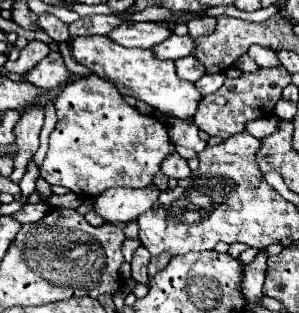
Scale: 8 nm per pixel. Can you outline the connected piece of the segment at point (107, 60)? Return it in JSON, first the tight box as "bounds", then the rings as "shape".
{"bounds":[70,36,202,120],"shape":[[[108,36],[72,38],[70,42],[72,42],[74,60],[90,68],[96,76],[112,82],[120,90],[120,94],[134,96],[136,100],[144,100],[152,108],[160,110],[162,114],[172,114],[180,120],[188,120],[194,116],[202,96],[198,94],[192,82],[180,80],[176,76],[176,68],[172,60],[160,60],[154,56],[152,50],[118,46],[116,42],[110,42]]]}

